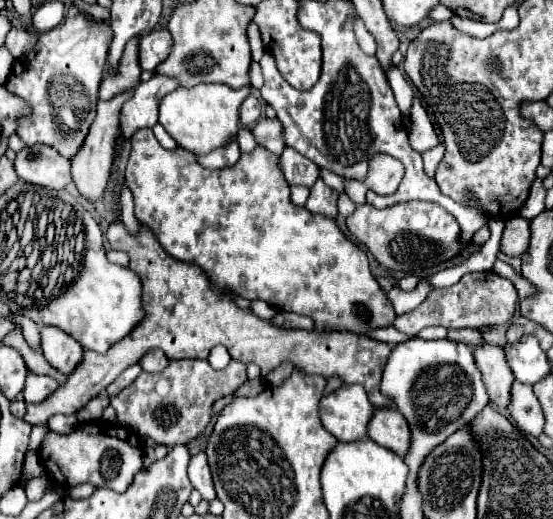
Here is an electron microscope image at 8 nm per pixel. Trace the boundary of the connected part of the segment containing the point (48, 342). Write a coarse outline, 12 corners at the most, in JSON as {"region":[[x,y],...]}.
{"region":[[45,325],[41,349],[61,373],[73,373],[83,347],[65,331]]}

